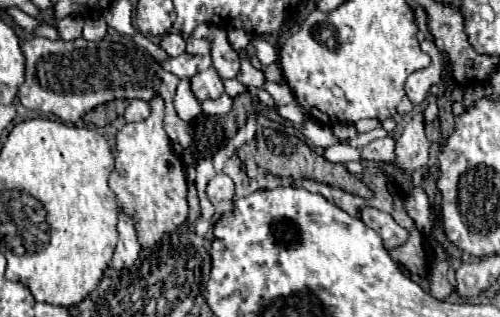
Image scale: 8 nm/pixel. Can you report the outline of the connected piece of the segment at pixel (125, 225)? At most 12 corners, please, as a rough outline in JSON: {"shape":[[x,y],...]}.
{"shape":[[119,211],[119,243],[113,255],[115,269],[131,267],[141,245],[133,217]]}

